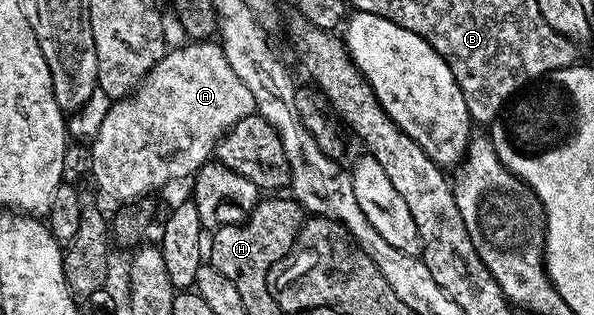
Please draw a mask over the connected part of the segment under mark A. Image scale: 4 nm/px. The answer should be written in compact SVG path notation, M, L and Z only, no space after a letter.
M207 40L184 44L164 54L133 96L113 101L98 126L90 152L90 170L101 192L119 203L145 197L171 180L189 179L213 157L217 142L228 129L257 111L254 96L230 68L221 43Z

